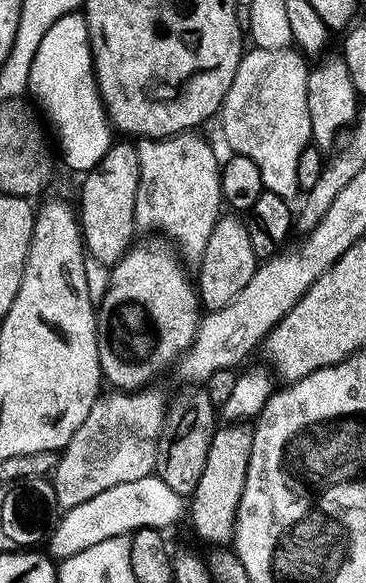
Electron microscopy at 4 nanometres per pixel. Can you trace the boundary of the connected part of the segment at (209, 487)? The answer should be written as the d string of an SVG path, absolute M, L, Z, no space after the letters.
M228 423L217 428L206 455L206 467L198 487L190 494L192 529L208 545L224 547L233 540L236 531L236 512L246 483L246 471L252 450L252 429L244 423Z

